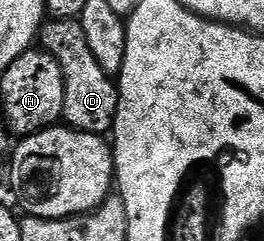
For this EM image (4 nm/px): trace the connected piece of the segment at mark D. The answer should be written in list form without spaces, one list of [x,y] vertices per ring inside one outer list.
[[[73,18],[48,21],[41,30],[41,46],[52,54],[57,64],[61,64],[67,81],[67,103],[62,121],[72,130],[100,136],[110,135],[117,116],[119,87],[116,79],[105,73],[97,60],[93,60],[93,52],[89,52],[89,40],[85,40],[81,24]]]

